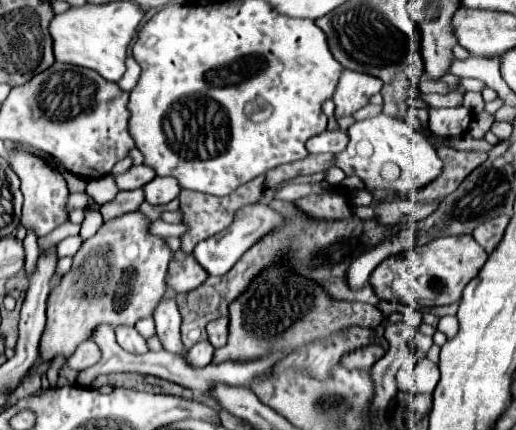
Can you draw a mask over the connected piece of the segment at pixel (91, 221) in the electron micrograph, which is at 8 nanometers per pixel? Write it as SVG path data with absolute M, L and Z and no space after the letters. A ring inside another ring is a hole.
M84 207L84 221L82 221L80 237L82 239L90 239L100 227L102 227L102 215L100 215L100 211L94 209L94 207Z

